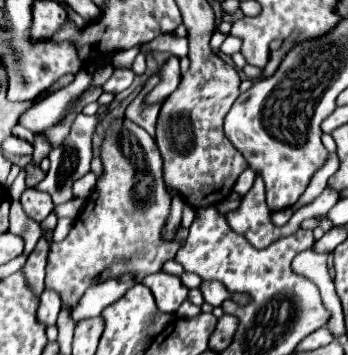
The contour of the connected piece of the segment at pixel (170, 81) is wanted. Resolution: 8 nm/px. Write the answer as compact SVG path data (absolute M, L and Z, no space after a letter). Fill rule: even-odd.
M170 58L162 70L160 70L160 84L146 96L146 102L160 102L164 98L168 98L180 84L180 66L178 66L178 58Z

